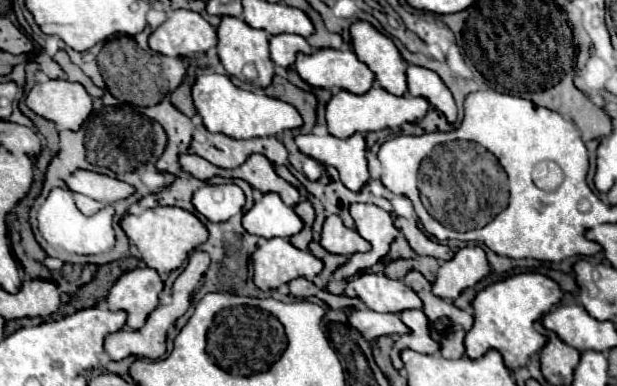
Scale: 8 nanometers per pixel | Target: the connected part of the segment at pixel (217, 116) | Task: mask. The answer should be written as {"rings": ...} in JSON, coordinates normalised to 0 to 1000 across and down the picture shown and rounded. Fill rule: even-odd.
{"rings":[[[324,192],[311,223],[311,254],[337,342],[357,342],[382,363],[415,352],[451,352],[460,337],[486,332],[489,306],[476,275],[451,254],[402,238],[376,218],[363,192]]]}

